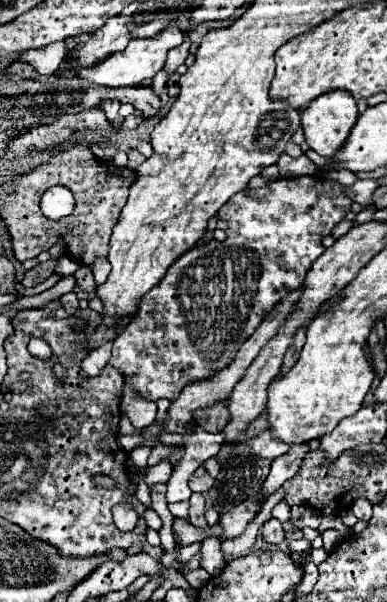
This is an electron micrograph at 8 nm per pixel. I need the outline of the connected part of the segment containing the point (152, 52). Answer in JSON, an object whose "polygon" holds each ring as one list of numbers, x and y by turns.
{"polygon":[[166,26,160,36,156,38,138,38,138,40,130,40,128,48,124,52,112,54,108,56,108,60,102,60,102,64,96,64,92,68,78,68,78,76,86,78,90,82,96,84,104,84,104,86,140,86,142,80,146,78,154,78,158,70,162,70,164,62,166,62,166,54,168,50,180,46,184,42,184,32,176,26]]}

